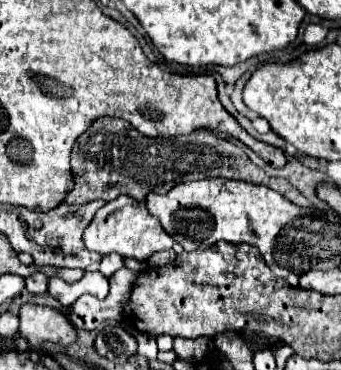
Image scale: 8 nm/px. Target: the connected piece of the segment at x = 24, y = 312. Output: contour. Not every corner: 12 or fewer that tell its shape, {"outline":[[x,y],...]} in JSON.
{"outline":[[23,305],[19,333],[31,349],[43,341],[77,341],[69,317],[57,309]]}

